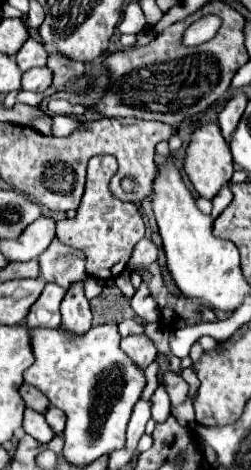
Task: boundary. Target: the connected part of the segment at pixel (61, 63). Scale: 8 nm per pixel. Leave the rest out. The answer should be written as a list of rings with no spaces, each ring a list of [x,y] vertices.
[[[50,53],[48,57],[48,69],[54,73],[54,81],[52,85],[60,87],[64,83],[68,83],[72,77],[80,77],[80,73],[84,73],[84,63],[80,61],[72,61],[72,59],[66,59],[62,57],[60,53]]]

